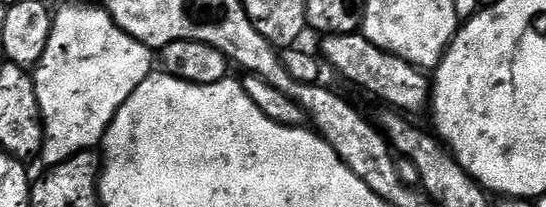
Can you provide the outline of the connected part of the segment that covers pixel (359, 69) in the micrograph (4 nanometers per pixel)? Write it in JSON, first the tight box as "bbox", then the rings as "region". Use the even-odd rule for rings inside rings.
{"bbox":[321,32,432,112],"region":[[[360,32],[357,34],[328,34],[321,39],[325,65],[339,70],[348,81],[362,90],[371,90],[387,107],[398,112],[427,109],[432,93],[432,82],[419,67],[389,54],[372,44]]]}

